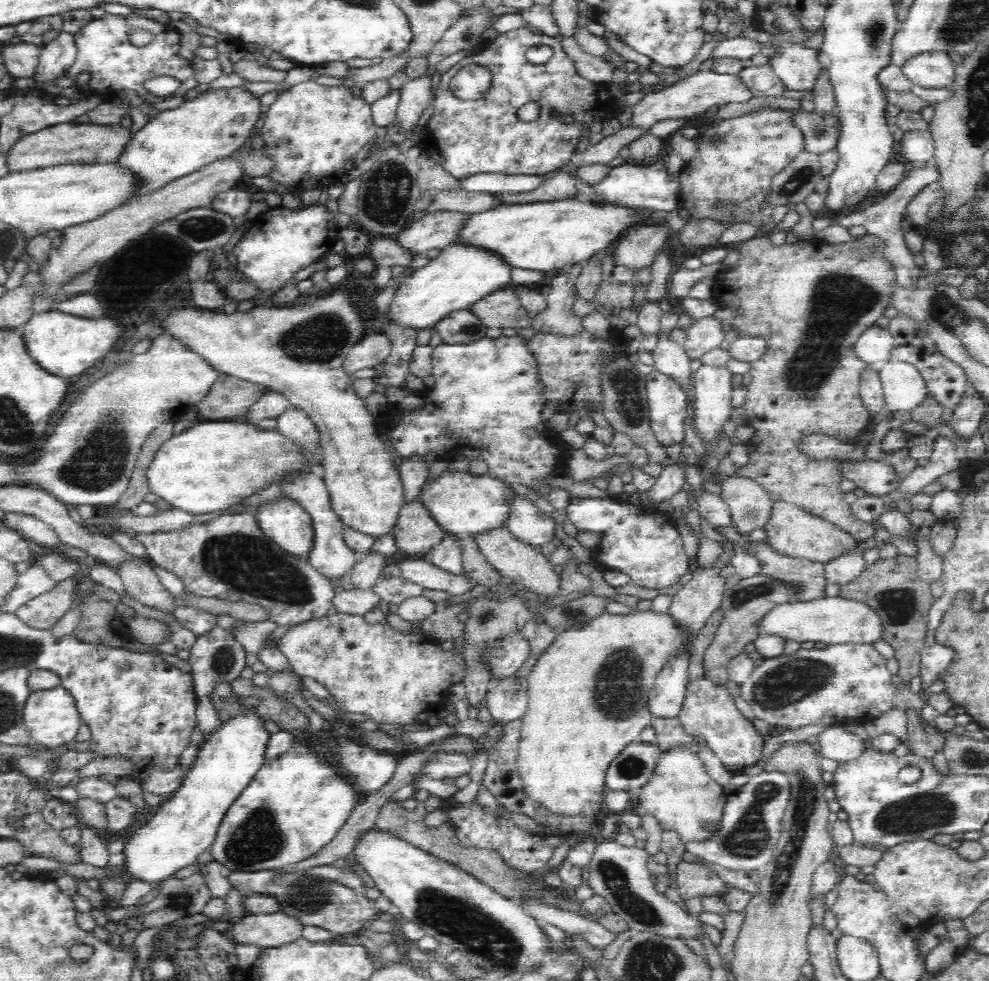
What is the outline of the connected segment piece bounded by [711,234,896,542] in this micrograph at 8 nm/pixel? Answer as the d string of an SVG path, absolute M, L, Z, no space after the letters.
M765 234L729 248L740 253L739 264L732 271L724 269L718 276L714 277L711 300L716 302L717 308L730 307L739 311L738 317L728 320L725 323L727 327L735 328L739 332L739 336L758 336L766 339L766 352L764 352L762 358L751 362L749 365L751 382L747 386L746 398L743 404L746 413L746 424L753 428L754 433L754 436L746 442L747 446L750 447L750 450L748 450L750 460L748 460L746 466L739 468L733 476L748 478L756 482L768 494L770 501L782 501L797 505L809 514L818 515L819 518L826 519L827 522L834 524L840 530L846 531L856 541L864 542L876 534L877 526L856 519L851 512L851 506L843 502L843 492L840 488L840 482L843 481L843 477L841 476L841 460L838 458L810 458L810 456L802 452L802 449L798 445L806 436L810 436L810 434L824 434L824 436L836 438L836 440L840 440L842 443L855 444L858 434L871 423L870 413L864 406L861 394L859 393L861 372L868 364L857 357L854 345L858 338L862 336L862 333L871 326L874 326L876 320L880 316L884 316L886 308L891 306L891 292L894 285L896 285L894 267L885 259L882 241L877 236L870 234L845 243L829 243L814 237L808 240L798 240L792 244L784 243L782 246L774 246L769 239L769 235Z

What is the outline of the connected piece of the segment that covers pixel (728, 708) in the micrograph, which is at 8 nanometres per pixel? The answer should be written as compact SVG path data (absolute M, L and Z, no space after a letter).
M703 677L688 682L682 710L677 717L687 735L703 740L705 746L722 761L726 770L736 775L742 774L745 768L760 759L765 737L754 729L752 721L742 716L734 701L725 686L716 686Z

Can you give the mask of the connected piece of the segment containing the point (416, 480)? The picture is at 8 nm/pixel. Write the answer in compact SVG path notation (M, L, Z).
M410 457L398 461L405 503L418 500L429 477L429 466L424 457Z

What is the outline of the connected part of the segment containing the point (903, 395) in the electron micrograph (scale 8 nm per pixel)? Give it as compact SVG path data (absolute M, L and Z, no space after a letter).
M888 360L879 372L886 407L911 412L929 396L925 379L909 362Z

